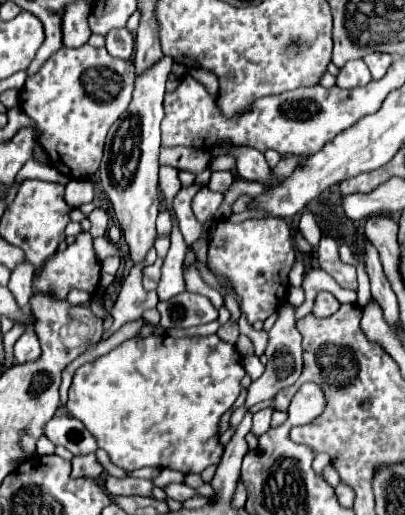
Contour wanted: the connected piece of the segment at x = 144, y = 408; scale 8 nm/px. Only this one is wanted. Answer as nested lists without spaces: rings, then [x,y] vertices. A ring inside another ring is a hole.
[[[160,335],[160,337],[146,337],[146,339],[128,339],[122,345],[118,345],[116,349],[112,349],[110,353],[102,355],[100,359],[96,359],[94,363],[86,363],[82,365],[76,373],[74,373],[74,381],[70,385],[70,395],[68,395],[68,411],[72,417],[80,419],[84,423],[84,427],[90,431],[90,435],[96,439],[98,447],[104,449],[110,457],[110,461],[116,467],[122,467],[124,471],[134,471],[140,467],[168,467],[168,469],[176,469],[180,473],[202,473],[206,467],[210,465],[218,465],[218,461],[222,459],[222,449],[224,445],[220,443],[220,435],[218,435],[218,423],[220,417],[234,405],[234,401],[240,395],[240,381],[246,375],[244,367],[242,367],[242,357],[236,351],[234,345],[218,339],[216,335],[208,335],[208,337],[184,337],[184,339],[174,339],[170,335]]]

